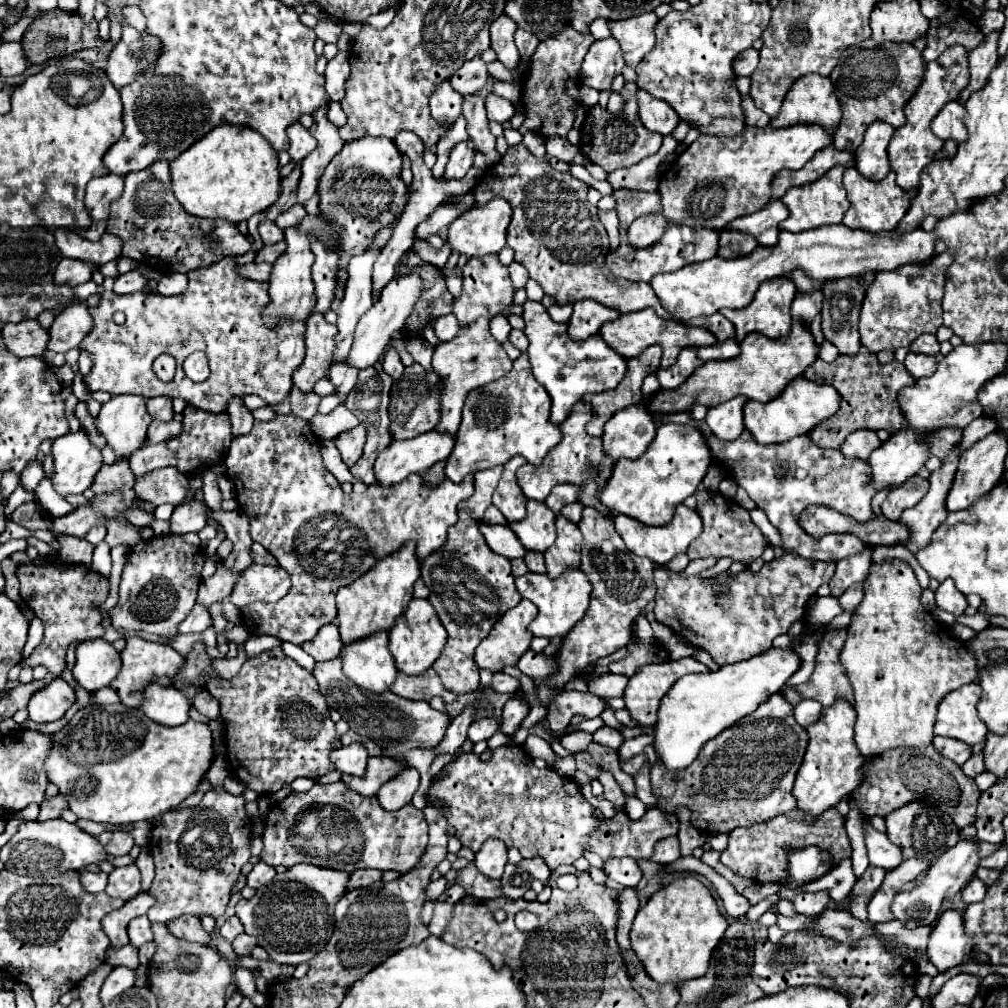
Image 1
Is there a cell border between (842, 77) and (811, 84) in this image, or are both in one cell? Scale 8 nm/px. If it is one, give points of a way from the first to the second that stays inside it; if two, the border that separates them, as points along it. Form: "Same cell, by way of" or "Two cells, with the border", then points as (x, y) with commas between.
Two cells, with the border (829, 76), (834, 85), (835, 95), (839, 100), (842, 111), (839, 127), (832, 134)

